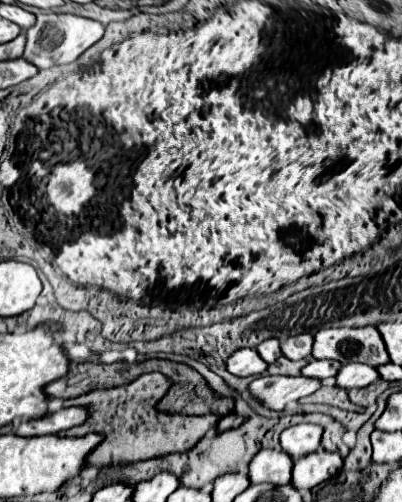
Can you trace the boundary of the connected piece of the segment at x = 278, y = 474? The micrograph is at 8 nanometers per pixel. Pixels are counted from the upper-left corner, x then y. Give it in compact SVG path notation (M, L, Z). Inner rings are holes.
M262 450L250 462L250 484L270 482L276 486L288 484L292 478L292 458L280 450Z

